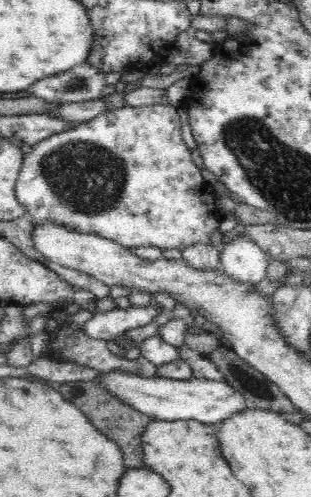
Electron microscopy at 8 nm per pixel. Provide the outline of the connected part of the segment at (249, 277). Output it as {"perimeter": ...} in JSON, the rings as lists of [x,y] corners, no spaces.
{"perimeter":[[[243,236],[221,246],[220,264],[227,276],[243,284],[261,282],[269,266],[266,252]]]}

